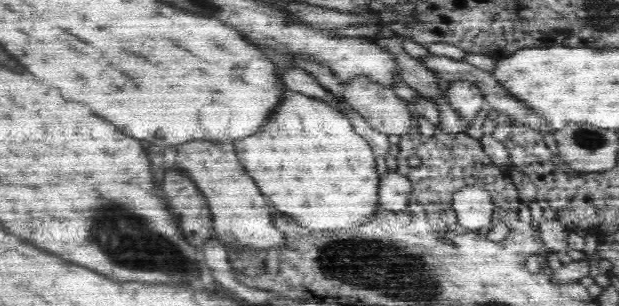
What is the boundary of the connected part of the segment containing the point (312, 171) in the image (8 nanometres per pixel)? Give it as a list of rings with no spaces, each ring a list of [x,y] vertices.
[[[283,89],[275,109],[267,115],[259,129],[233,141],[233,147],[247,175],[265,195],[271,197],[267,199],[270,205],[273,203],[274,209],[293,215],[301,225],[313,229],[353,227],[362,224],[377,205],[379,174],[374,154],[369,144],[353,129],[351,119],[325,98]]]

